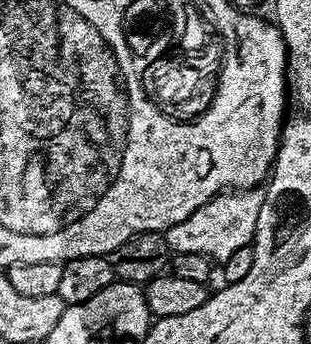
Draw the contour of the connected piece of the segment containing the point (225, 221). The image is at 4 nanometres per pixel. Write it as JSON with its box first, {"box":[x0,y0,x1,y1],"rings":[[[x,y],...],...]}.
{"box":[165,188,264,264],"rings":[[[259,188],[224,192],[211,198],[199,208],[193,216],[181,220],[181,224],[173,224],[165,232],[167,243],[175,254],[197,252],[201,256],[224,264],[239,248],[252,245],[257,232],[257,216],[261,216],[261,204],[264,191]]]}

